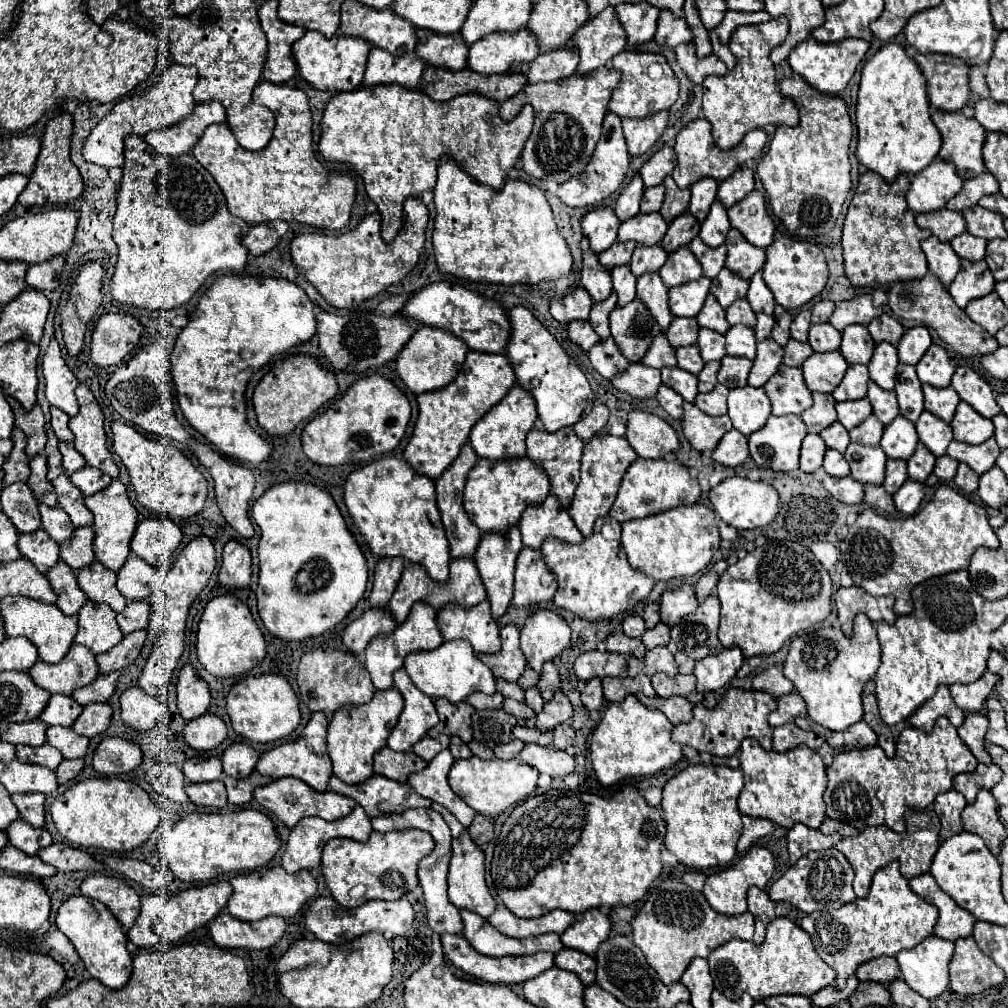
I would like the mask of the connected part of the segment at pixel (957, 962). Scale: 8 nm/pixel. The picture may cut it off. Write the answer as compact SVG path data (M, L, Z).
M973 936L955 942L949 972L951 990L961 996L979 994L987 988L999 986L1005 980L1005 972L979 950Z

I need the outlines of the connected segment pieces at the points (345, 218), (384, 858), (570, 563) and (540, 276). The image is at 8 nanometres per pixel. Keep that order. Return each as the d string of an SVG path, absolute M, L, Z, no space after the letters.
M261 80L255 86L253 100L275 114L271 142L259 152L247 152L237 144L227 123L207 126L193 148L197 162L209 170L227 198L229 212L247 224L285 220L323 230L343 230L351 218L355 200L355 182L349 174L331 172L313 152L311 112L303 90L287 84L269 84Z
M373 830L367 842L349 838L333 838L323 846L323 876L333 898L343 908L361 906L367 900L399 900L419 886L417 864L433 850L433 838L423 830L377 832Z
M605 516L595 522L595 532L577 546L563 544L559 540L543 542L543 560L547 568L551 568L559 584L553 598L555 606L569 610L583 620L595 622L611 620L613 616L625 614L647 600L653 584L651 580L647 580L647 576L639 576L639 572L635 572L627 564L619 534L615 537L614 530L621 532L619 522L611 520L611 516Z
M445 158L437 170L437 186L435 194L435 232L433 232L433 248L437 266L443 274L457 276L469 282L491 282L491 284L539 284L543 280L555 280L571 274L571 252L567 242L559 234L551 208L537 186L525 184L521 180L507 180L503 190L495 192L483 184L477 184L471 176L467 176L459 166Z

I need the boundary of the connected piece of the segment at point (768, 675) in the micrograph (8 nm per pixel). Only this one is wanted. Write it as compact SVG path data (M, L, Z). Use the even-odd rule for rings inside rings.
M771 666L771 668L767 668L765 672L761 672L753 678L753 690L767 692L773 698L779 698L783 694L793 692L793 682L783 676L781 666Z

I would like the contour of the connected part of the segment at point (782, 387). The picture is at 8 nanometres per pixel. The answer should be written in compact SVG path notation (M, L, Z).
M781 366L763 386L775 416L783 414L801 414L813 404L811 392L805 386L801 368L789 368Z

